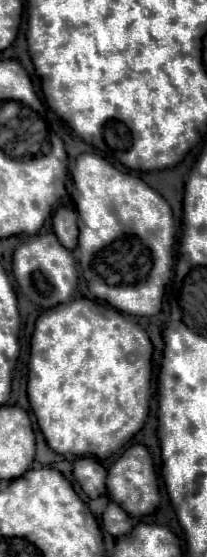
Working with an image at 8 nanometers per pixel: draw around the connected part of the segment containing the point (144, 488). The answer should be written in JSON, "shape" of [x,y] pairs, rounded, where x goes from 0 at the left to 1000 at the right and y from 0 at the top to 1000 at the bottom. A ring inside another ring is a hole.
{"shape":[[[643,797],[633,804],[614,804],[585,815],[585,822],[527,840],[517,880],[527,880],[536,898],[594,908],[594,916],[623,926],[710,926],[768,908],[768,876],[758,876],[739,822],[691,797]]]}

